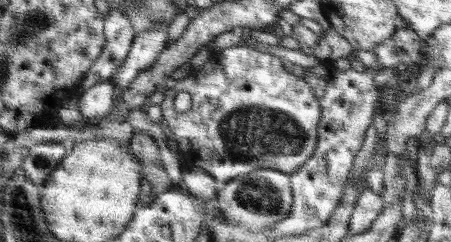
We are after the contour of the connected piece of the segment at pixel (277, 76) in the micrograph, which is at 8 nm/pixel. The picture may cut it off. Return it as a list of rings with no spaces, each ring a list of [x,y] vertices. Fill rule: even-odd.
[[[245,44],[243,47],[228,47],[228,49],[220,50],[208,47],[208,50],[212,54],[208,63],[204,63],[196,73],[191,73],[186,78],[178,80],[172,89],[165,89],[158,96],[160,104],[162,104],[167,126],[174,133],[175,139],[178,142],[178,153],[182,153],[182,157],[188,163],[192,163],[192,167],[198,167],[198,169],[203,169],[204,172],[208,173],[218,182],[219,186],[236,177],[262,169],[276,169],[288,175],[299,171],[304,166],[304,163],[308,162],[308,159],[313,158],[316,143],[318,143],[318,123],[320,123],[322,107],[318,103],[318,99],[314,96],[313,90],[300,75],[286,71],[285,65],[282,63],[283,59],[276,57],[276,55],[270,55],[270,53],[262,53],[262,51],[258,51],[254,46]],[[180,92],[186,92],[192,97],[192,107],[184,112],[178,112],[174,108],[175,97]]]

